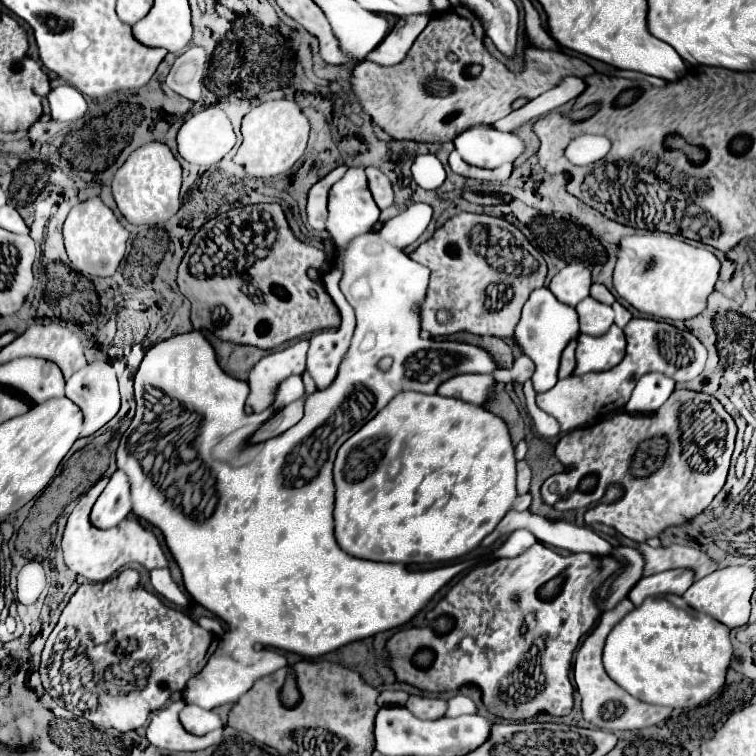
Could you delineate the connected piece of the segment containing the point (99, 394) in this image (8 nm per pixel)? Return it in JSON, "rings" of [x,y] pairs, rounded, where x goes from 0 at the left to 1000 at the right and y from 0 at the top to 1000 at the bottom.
{"rings":[[[122,479],[95,495],[95,500],[87,503],[87,524],[108,542],[111,548],[111,563],[108,577],[122,577],[127,569],[132,569],[140,558],[146,558],[153,545],[159,542],[159,521],[156,521],[156,503],[153,492],[143,479]]]}

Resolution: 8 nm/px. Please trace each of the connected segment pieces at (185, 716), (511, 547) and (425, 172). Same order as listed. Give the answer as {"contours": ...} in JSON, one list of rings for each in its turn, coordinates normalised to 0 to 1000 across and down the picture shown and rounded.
{"contours":[[[[246,931],[246,937],[238,942],[238,955],[246,963],[246,968],[259,971],[259,974],[270,974],[286,966],[288,960],[294,960],[294,952],[288,944],[270,939],[265,934],[254,934],[254,931]]],[[[696,698],[683,701],[675,706],[675,712],[659,728],[653,728],[653,738],[680,738],[680,735],[690,733],[693,728],[698,728],[706,717],[709,717],[709,709],[701,701],[696,701]]],[[[556,204],[545,217],[545,233],[553,246],[563,251],[577,251],[587,241],[590,228],[585,214],[574,204]]]]}

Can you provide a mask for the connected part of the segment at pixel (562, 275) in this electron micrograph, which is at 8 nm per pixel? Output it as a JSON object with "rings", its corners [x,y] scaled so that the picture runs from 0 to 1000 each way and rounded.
{"rings":[[[759,347],[735,362],[725,381],[743,402],[762,405],[767,397],[778,392],[780,376],[780,357],[770,347]]]}

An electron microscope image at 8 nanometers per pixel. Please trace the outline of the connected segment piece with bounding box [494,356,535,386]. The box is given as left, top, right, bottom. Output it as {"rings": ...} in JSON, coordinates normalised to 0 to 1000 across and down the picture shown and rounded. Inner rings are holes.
{"rings":[[[688,471],[688,474],[680,476],[680,481],[677,481],[675,489],[659,489],[659,492],[653,492],[653,500],[659,505],[664,505],[664,508],[683,511],[683,508],[693,508],[696,503],[701,503],[704,495],[706,495],[706,489],[708,483],[704,481],[704,476],[696,474],[696,471]]]}

